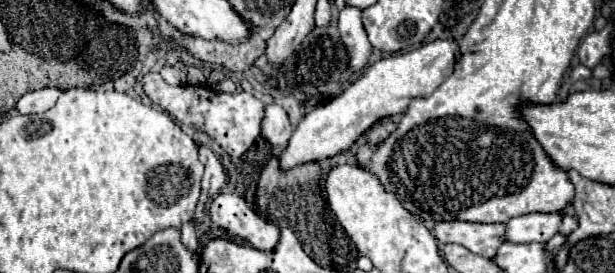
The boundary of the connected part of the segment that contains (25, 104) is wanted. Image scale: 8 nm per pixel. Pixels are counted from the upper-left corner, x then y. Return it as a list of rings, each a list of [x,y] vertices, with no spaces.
[[[42,88],[42,90],[36,90],[36,92],[28,92],[18,100],[16,112],[18,114],[46,112],[48,108],[54,106],[54,102],[58,100],[58,94],[60,94],[58,88]]]

